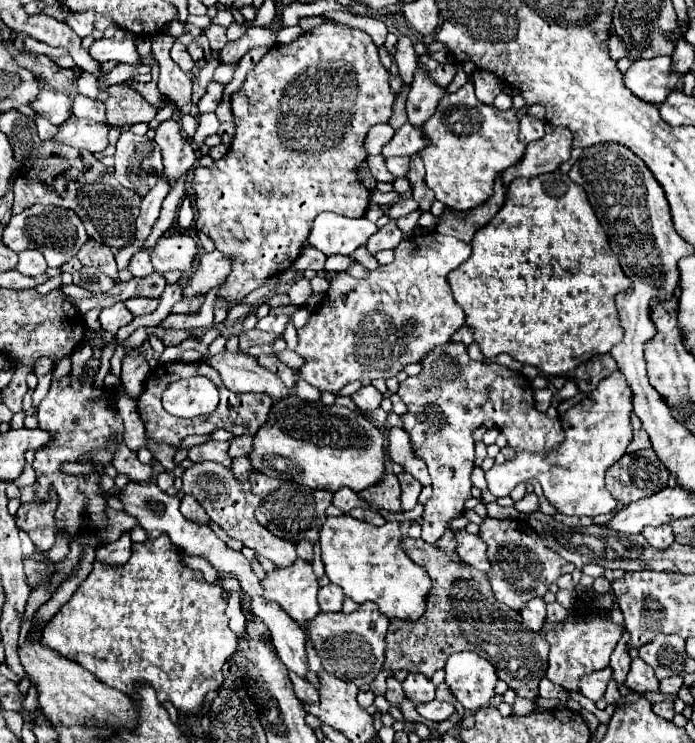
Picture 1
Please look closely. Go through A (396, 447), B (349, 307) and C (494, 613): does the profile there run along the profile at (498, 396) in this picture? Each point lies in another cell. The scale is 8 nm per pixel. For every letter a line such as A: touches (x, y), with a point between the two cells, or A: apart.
A: touches (417, 454)
B: touches (433, 349)
C: touches (436, 541)

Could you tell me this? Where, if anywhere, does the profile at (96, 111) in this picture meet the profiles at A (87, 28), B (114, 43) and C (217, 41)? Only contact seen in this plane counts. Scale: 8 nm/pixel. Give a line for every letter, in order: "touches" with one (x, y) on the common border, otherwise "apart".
A: apart
B: apart
C: apart

